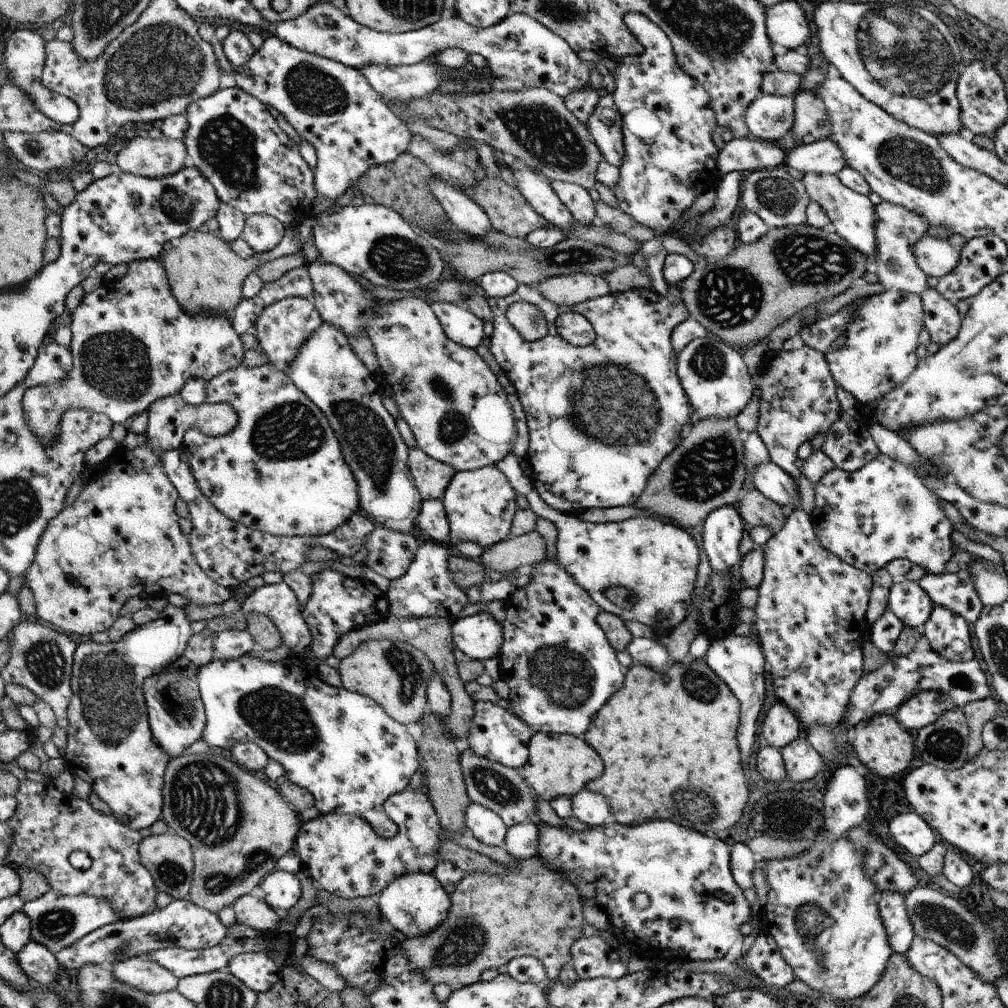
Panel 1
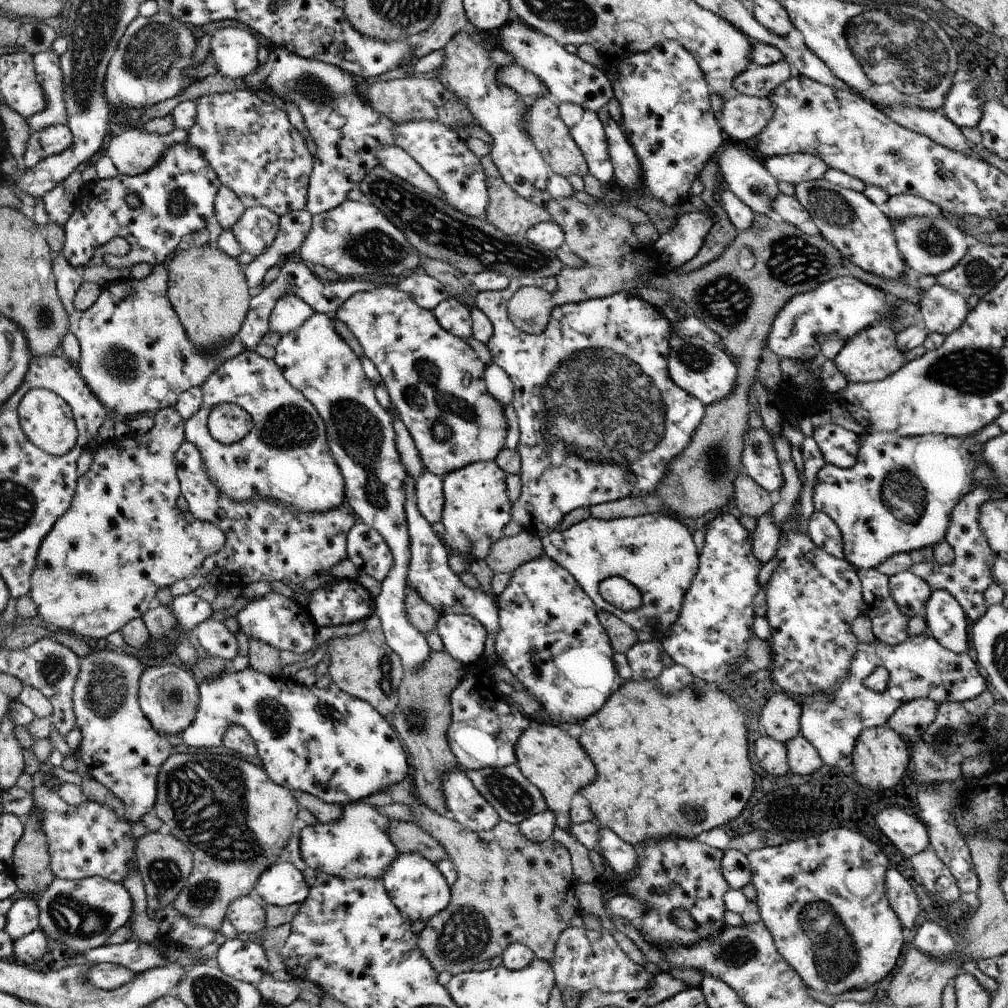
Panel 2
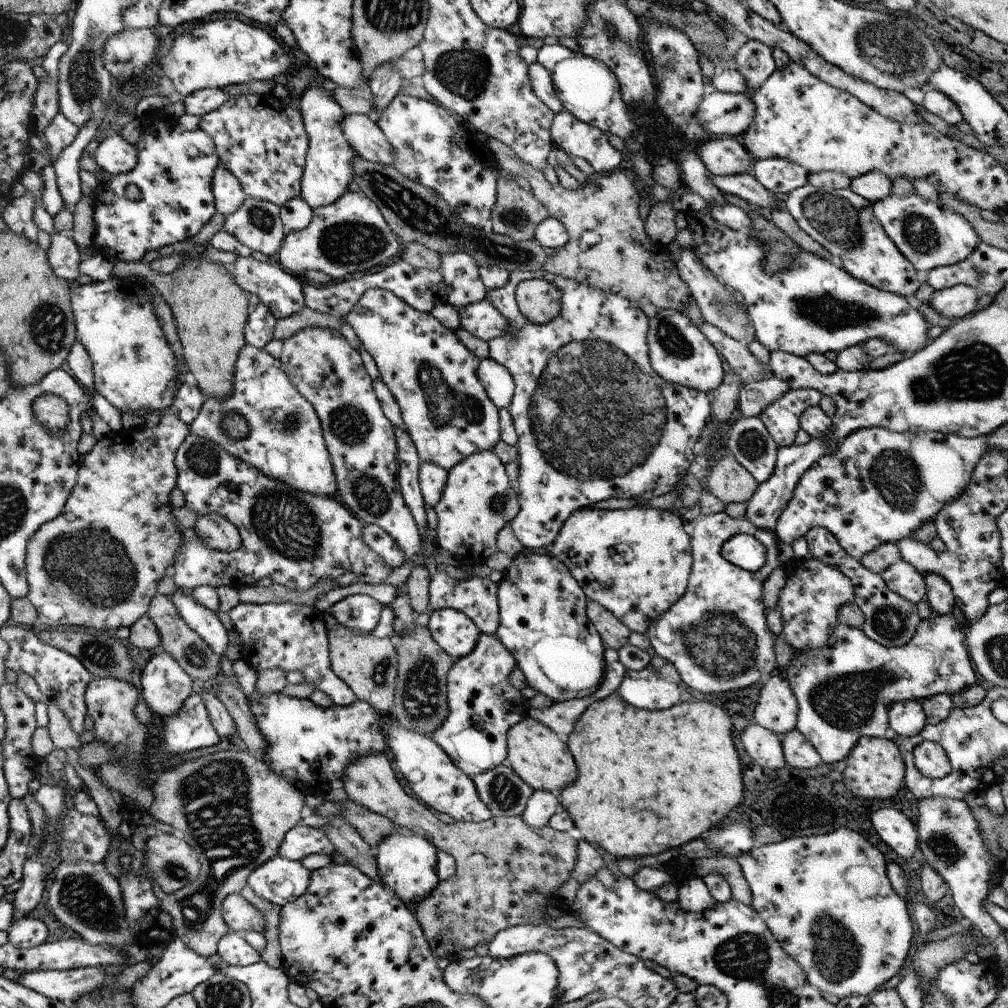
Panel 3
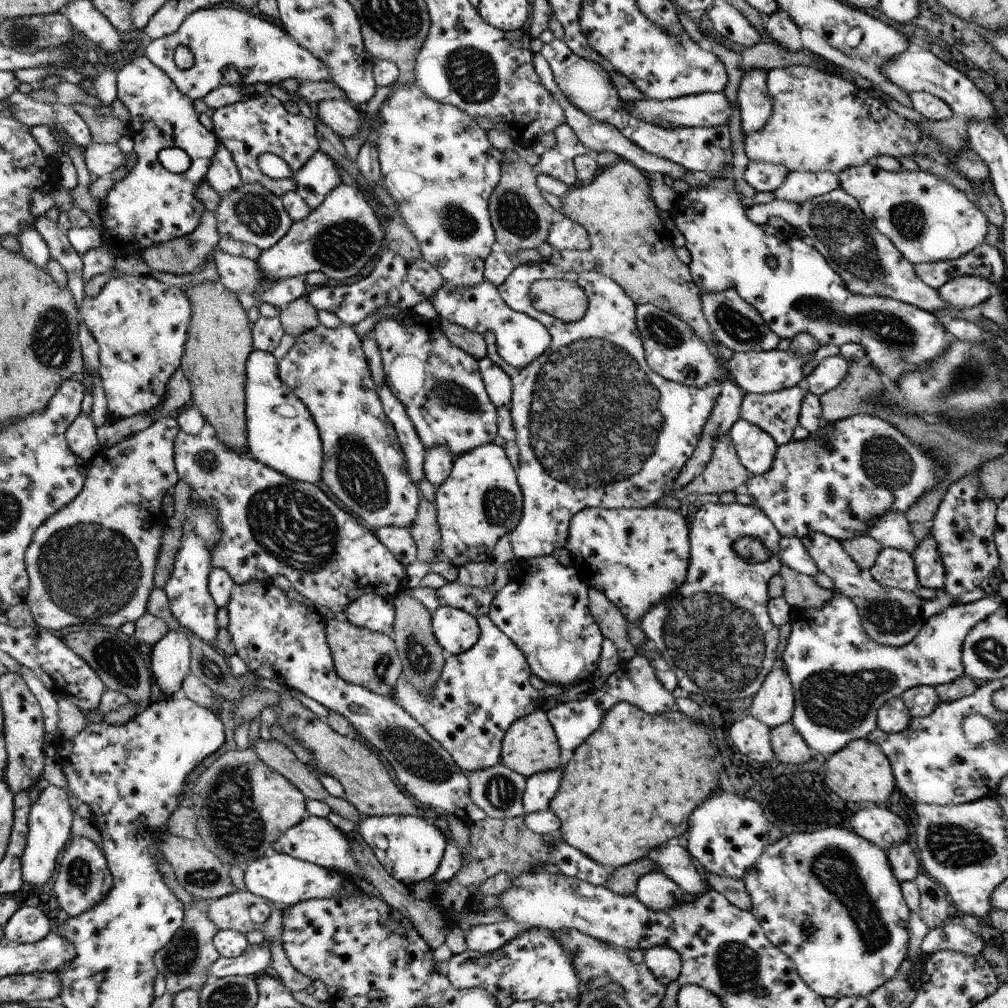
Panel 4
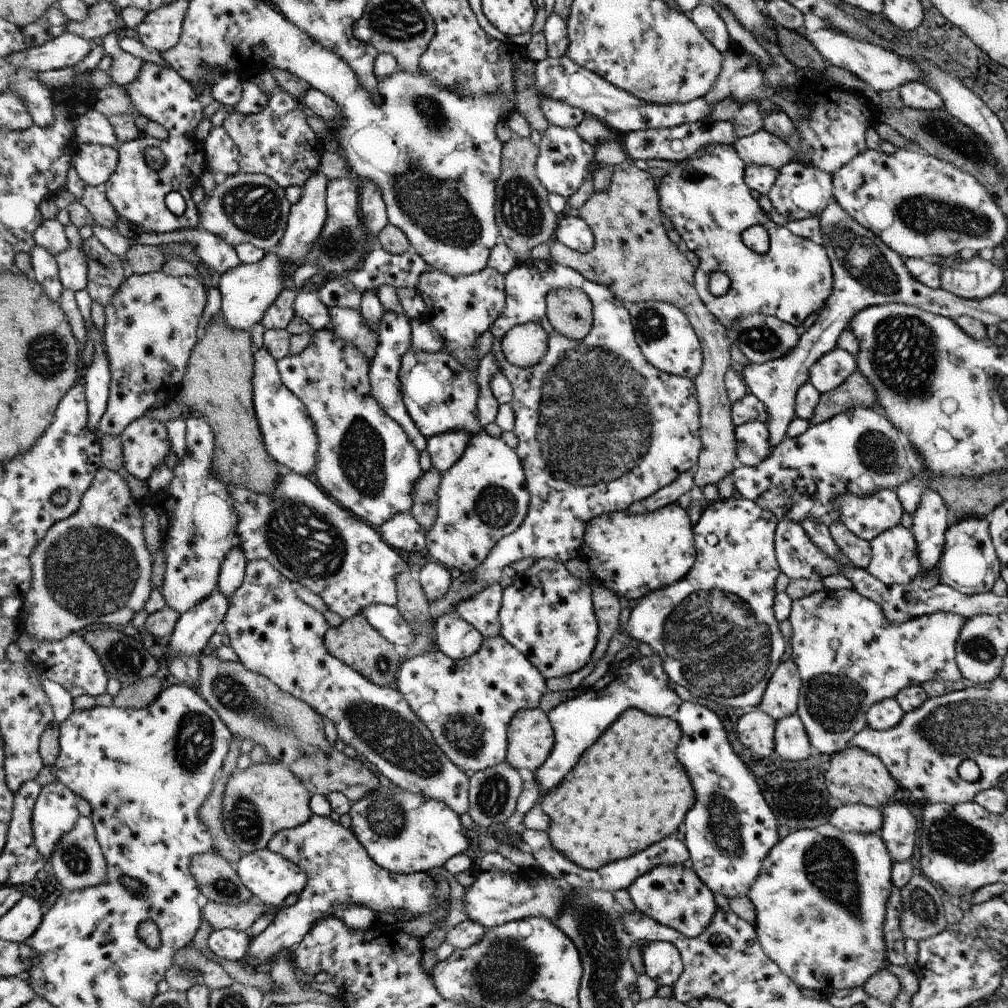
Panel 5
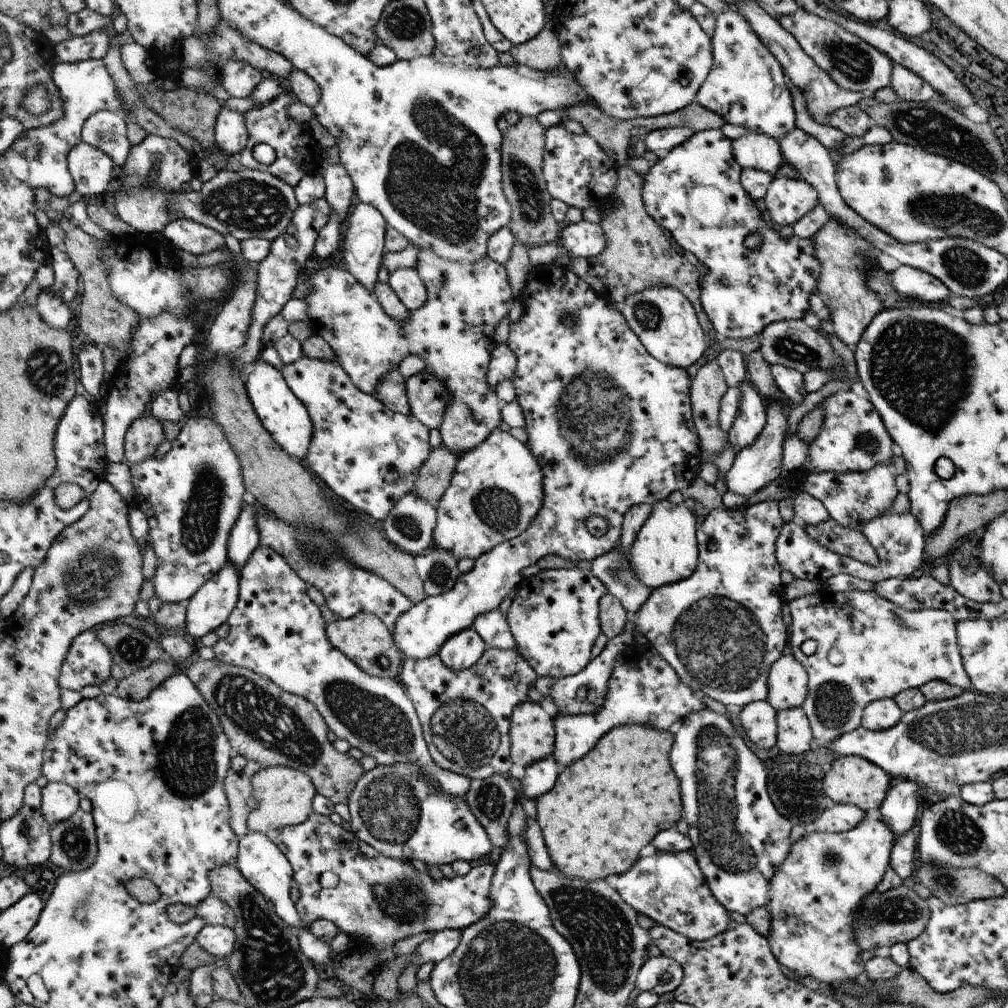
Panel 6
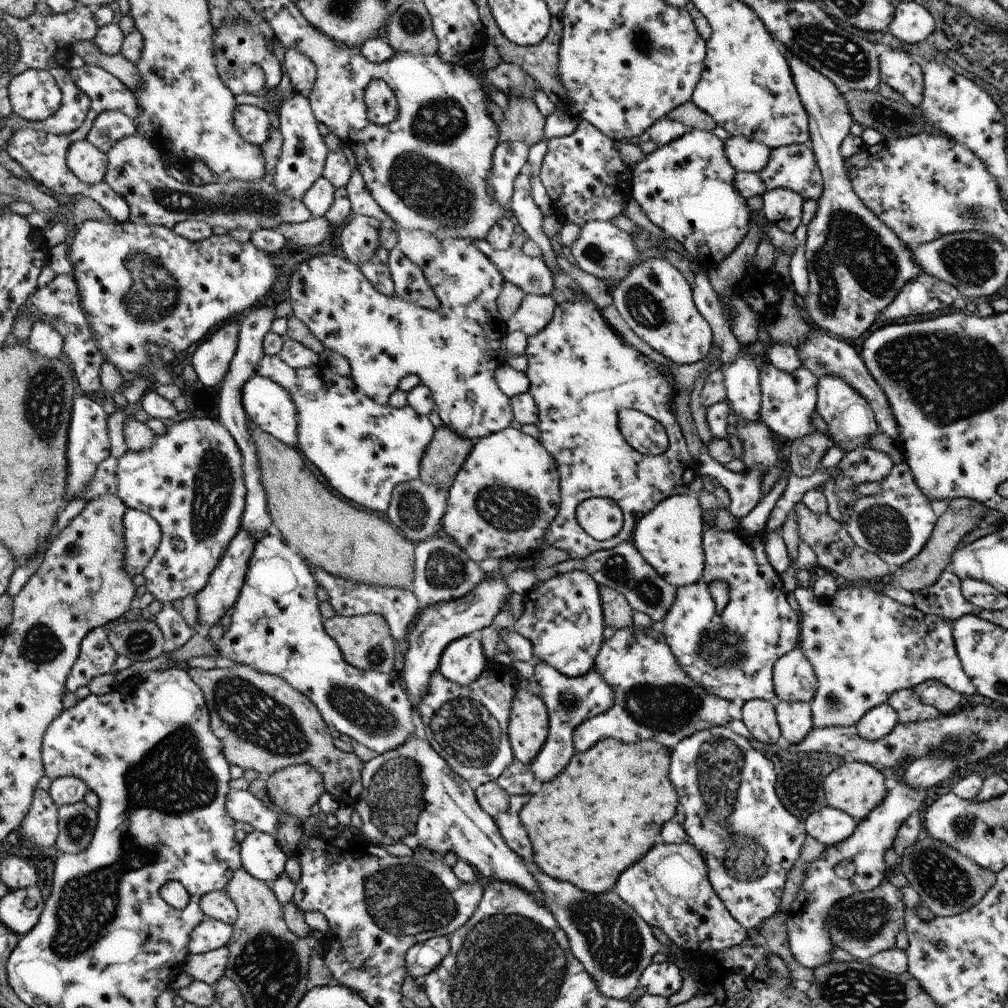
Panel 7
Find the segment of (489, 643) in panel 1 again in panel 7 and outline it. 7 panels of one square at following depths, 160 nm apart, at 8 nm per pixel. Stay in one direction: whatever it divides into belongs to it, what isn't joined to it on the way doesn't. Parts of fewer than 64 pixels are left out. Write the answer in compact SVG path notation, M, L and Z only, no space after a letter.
M470 634L445 648L438 670L448 680L466 686L478 680L487 662L478 634Z

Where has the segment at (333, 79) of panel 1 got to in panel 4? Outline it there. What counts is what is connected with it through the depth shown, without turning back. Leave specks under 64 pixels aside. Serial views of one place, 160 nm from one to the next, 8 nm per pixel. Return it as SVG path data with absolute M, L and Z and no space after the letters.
M318 150L295 177L296 192L312 209L320 207L333 190L342 183L338 164L324 151Z

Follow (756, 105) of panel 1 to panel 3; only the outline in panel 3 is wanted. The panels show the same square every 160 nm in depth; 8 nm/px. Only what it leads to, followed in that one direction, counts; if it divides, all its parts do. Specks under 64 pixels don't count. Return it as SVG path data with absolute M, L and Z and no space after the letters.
M711 90L696 114L712 137L742 137L755 119L754 101L746 93Z

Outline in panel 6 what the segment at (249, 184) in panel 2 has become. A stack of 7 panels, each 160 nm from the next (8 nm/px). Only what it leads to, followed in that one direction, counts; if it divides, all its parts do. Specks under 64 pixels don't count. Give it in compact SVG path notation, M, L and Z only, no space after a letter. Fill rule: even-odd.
M287 90L276 96L268 105L258 109L254 107L243 113L248 138L246 148L238 155L241 156L239 159L242 167L268 171L272 176L278 177L280 180L286 181L286 184L296 188L304 176L319 172L322 163L322 148L317 141L313 142L308 138L308 129L302 127L298 121L291 119L289 106L294 102L294 96ZM262 143L268 144L276 154L274 162L269 165L256 161L252 155L254 146Z

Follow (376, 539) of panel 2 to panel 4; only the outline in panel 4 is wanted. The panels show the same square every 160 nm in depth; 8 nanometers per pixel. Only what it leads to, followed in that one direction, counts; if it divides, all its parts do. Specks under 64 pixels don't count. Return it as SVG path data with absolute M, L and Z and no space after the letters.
M387 526L376 531L378 540L382 541L403 565L407 567L417 560L417 544L410 529Z

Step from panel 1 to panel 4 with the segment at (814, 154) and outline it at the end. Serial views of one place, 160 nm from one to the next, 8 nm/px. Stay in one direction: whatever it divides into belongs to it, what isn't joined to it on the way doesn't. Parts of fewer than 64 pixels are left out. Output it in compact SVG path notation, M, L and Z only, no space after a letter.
M750 161L745 169L746 182L757 192L776 192L785 183L790 170L783 164Z

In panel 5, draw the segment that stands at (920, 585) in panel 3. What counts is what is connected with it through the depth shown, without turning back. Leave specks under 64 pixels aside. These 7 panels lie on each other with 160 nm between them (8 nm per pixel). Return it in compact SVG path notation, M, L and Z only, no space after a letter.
M902 525L881 532L870 541L871 561L866 570L886 584L905 585L916 582L921 561L916 537Z

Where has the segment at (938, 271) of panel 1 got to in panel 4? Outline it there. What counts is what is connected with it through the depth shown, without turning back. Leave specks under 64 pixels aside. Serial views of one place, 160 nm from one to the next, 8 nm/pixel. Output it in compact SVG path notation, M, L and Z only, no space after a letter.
M870 162L838 174L840 187L860 202L862 210L916 266L960 259L986 242L988 217L955 186L922 170L890 172Z

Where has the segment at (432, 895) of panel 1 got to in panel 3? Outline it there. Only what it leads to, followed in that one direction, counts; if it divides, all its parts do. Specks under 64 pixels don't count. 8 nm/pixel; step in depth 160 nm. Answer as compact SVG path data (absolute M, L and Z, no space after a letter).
M405 827L396 828L374 850L380 881L405 904L418 904L427 899L440 884L437 875L438 848L420 834Z

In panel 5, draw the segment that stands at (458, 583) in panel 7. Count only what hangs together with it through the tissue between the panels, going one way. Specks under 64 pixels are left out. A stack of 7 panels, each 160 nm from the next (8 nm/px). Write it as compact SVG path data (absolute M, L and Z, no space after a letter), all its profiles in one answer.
M436 561L424 564L417 579L430 603L444 598L453 582L450 570Z

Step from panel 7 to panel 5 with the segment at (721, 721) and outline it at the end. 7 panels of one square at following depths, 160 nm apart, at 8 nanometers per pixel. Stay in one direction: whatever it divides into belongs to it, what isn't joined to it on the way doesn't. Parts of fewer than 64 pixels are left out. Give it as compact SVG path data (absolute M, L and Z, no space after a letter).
M642 656L626 668L614 664L589 691L580 692L573 699L552 708L548 715L556 733L556 746L545 763L533 773L533 779L537 781L541 794L546 795L554 790L577 766L581 759L580 754L584 754L584 750L592 746L592 742L597 742L607 728L629 708L642 709L652 716L674 718L683 701L670 688L670 682L660 656Z

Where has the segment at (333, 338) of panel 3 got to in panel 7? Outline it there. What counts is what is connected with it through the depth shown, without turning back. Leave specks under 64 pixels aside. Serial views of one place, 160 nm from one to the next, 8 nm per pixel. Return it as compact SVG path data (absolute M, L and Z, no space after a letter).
M265 355L256 374L271 378L293 397L300 414L300 438L297 446L305 452L310 464L320 470L326 482L346 500L366 506L374 512L386 512L392 502L393 491L398 486L423 477L421 460L435 433L435 427L428 416L416 412L408 404L402 408L390 404L379 405L367 397L350 377L340 376L322 364L295 369L278 355Z

